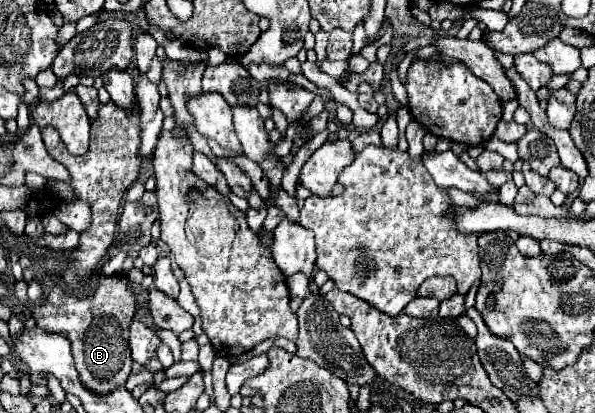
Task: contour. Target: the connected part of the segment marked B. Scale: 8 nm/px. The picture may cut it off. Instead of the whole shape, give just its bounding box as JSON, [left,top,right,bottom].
[32,275,136,395]

